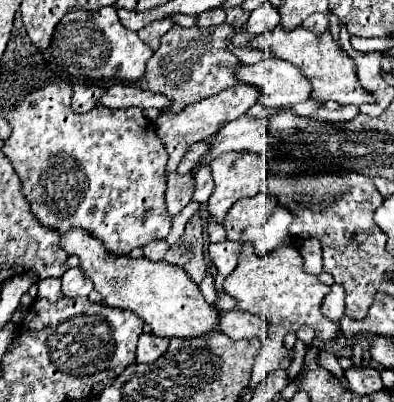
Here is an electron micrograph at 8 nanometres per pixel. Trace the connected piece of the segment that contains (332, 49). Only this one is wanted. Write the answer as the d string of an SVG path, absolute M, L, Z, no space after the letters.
M280 25L274 27L268 33L262 33L258 37L252 39L252 45L262 49L262 51L270 51L274 57L286 59L290 63L294 63L296 67L302 69L302 73L312 81L312 97L320 99L320 101L338 101L342 105L362 105L362 103L374 103L374 97L370 95L370 91L366 91L360 83L358 83L358 75L356 75L356 65L352 61L352 57L348 57L340 45L334 41L332 31L328 29L324 35L314 35L312 31L306 31L302 27L296 27L292 31L284 31Z

